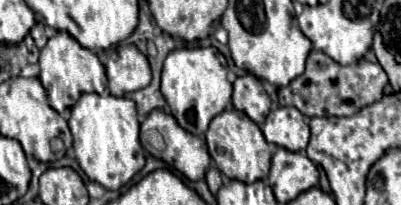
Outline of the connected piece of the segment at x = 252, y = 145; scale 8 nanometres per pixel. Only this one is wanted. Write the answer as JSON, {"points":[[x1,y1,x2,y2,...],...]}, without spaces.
{"points":[[222,111,216,115,206,131,206,141,208,141,208,151,214,161,214,165,228,177,228,179,238,179,244,183,254,183,258,179,268,177,270,171,270,145,266,143,260,127,248,119,244,111]]}

